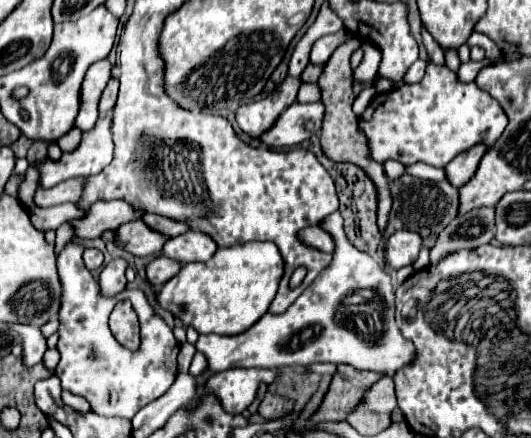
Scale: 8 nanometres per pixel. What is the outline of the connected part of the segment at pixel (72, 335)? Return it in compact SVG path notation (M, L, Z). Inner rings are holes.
M66 242L66 246L60 250L58 254L58 274L62 280L62 306L60 306L60 340L58 340L58 350L60 350L60 364L56 368L56 376L62 380L62 388L84 396L90 404L92 410L100 416L118 416L118 418L126 418L132 420L132 416L144 408L146 404L150 404L152 400L160 398L164 392L168 392L168 388L172 386L172 382L176 380L176 356L178 356L178 342L170 330L170 326L154 312L154 308L150 306L148 298L144 296L142 290L124 290L118 292L116 296L104 296L100 292L100 284L92 278L90 270L84 266L82 260L82 252L84 246L78 242ZM120 300L130 300L134 310L138 312L140 318L140 348L138 350L128 350L124 348L110 332L108 328L108 316L112 312L112 308L116 306L116 302Z

